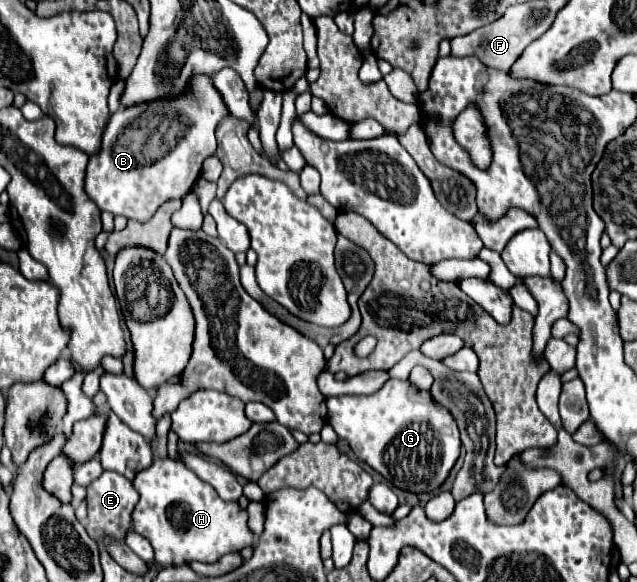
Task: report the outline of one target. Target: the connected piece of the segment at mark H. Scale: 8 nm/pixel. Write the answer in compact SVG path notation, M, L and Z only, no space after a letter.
M156 458L150 468L142 470L134 478L134 488L140 494L138 504L132 512L132 530L146 536L154 548L154 562L160 566L180 566L192 560L216 562L228 552L240 552L246 546L254 546L254 534L248 528L248 512L238 504L238 500L222 500L210 484L202 482L192 470L172 458Z

